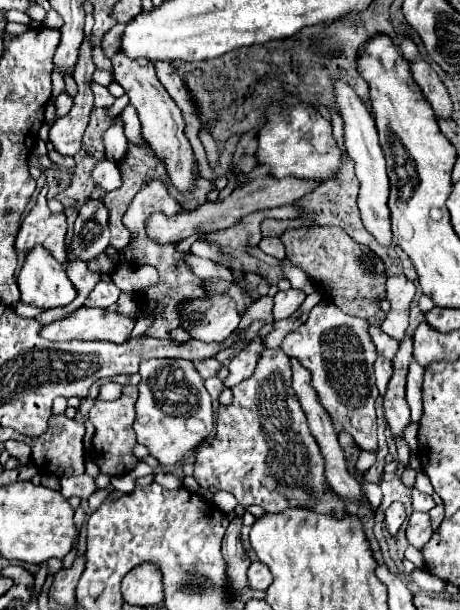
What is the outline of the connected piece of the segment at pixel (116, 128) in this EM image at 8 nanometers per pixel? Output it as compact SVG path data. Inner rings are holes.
M117 119L105 133L103 133L103 145L105 145L105 155L113 163L119 163L125 157L127 151L127 139L123 135L123 121Z

